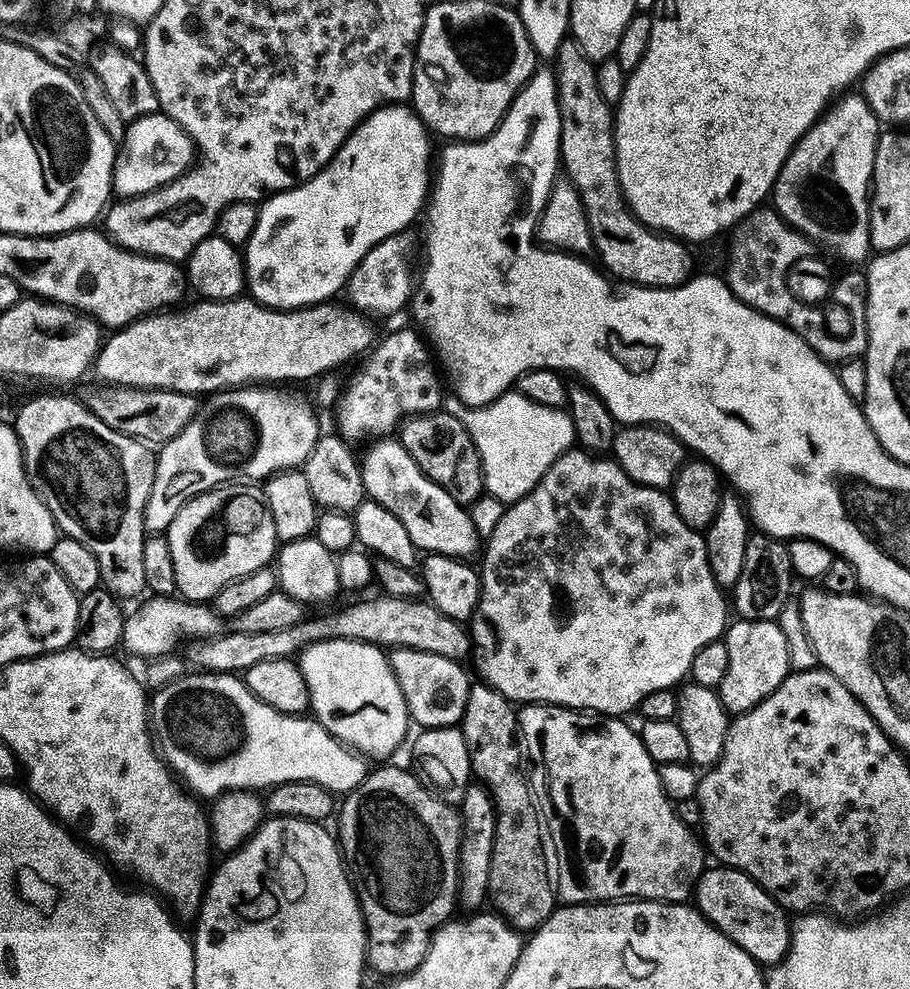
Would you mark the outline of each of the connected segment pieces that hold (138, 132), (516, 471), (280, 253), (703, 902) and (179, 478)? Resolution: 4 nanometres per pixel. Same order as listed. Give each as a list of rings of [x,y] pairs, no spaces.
[[[157,114],[150,118],[142,118],[138,122],[127,125],[128,133],[124,136],[124,144],[119,145],[114,166],[114,182],[112,191],[120,200],[133,200],[139,196],[145,196],[151,192],[157,192],[160,188],[170,186],[178,178],[182,178],[192,169],[198,159],[196,144],[169,116]]]
[[[519,390],[507,392],[484,408],[470,408],[455,398],[445,399],[443,411],[449,412],[474,438],[484,471],[487,495],[501,500],[504,506],[516,504],[526,498],[546,478],[546,474],[577,443],[575,424],[567,411],[538,406],[530,402]]]
[[[389,106],[386,108],[380,108],[374,114],[370,114],[361,124],[356,127],[352,132],[352,137],[348,141],[346,141],[343,146],[338,150],[338,154],[336,157],[328,163],[327,166],[323,168],[318,175],[314,178],[310,178],[306,181],[305,184],[299,184],[297,188],[292,188],[289,192],[279,192],[277,196],[273,196],[265,201],[263,201],[262,207],[260,208],[260,217],[258,218],[258,226],[254,230],[254,234],[250,238],[250,242],[246,245],[246,267],[247,267],[247,291],[250,293],[251,299],[255,300],[260,305],[264,305],[269,309],[280,309],[283,312],[288,312],[292,309],[297,308],[313,308],[315,304],[327,304],[329,302],[335,301],[337,299],[336,296],[345,291],[348,287],[348,279],[352,277],[354,274],[354,270],[358,267],[359,264],[363,262],[367,256],[373,252],[373,250],[378,247],[382,242],[386,242],[386,238],[394,238],[400,232],[409,231],[413,227],[412,223],[415,222],[416,219],[421,219],[422,213],[425,211],[426,205],[430,200],[430,193],[432,190],[432,186],[434,183],[434,152],[432,156],[432,140],[433,137],[430,135],[428,128],[423,124],[420,120],[420,117],[416,115],[415,111],[411,107],[408,106]]]
[[[723,866],[709,867],[694,889],[694,904],[719,932],[726,934],[761,966],[775,966],[788,957],[792,945],[789,913],[749,876]]]
[[[247,386],[207,397],[200,413],[190,424],[159,449],[154,490],[150,490],[150,502],[146,502],[145,533],[163,537],[170,526],[174,526],[174,518],[178,518],[179,512],[196,496],[206,495],[237,482],[267,482],[282,472],[303,469],[321,438],[322,429],[312,410],[313,405],[308,405],[302,397],[283,390],[285,389],[280,386]]]

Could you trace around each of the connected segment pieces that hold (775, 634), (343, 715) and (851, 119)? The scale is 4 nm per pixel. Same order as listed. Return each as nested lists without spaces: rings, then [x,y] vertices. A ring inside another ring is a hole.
[[[742,620],[729,623],[722,644],[728,647],[728,669],[724,672],[724,681],[718,684],[720,701],[729,714],[743,714],[754,710],[793,671],[792,648],[788,645],[788,636],[780,629],[775,620]]]
[[[327,640],[326,642],[318,642],[304,649],[298,657],[298,663],[302,674],[306,678],[306,686],[310,690],[310,698],[312,699],[311,715],[321,724],[322,727],[329,732],[335,740],[339,740],[341,744],[347,744],[353,752],[367,758],[369,761],[384,762],[387,756],[392,756],[404,744],[404,739],[408,736],[408,724],[410,725],[410,717],[408,707],[406,706],[406,698],[402,694],[402,686],[398,686],[398,678],[394,674],[390,663],[390,656],[385,649],[374,644],[363,644],[357,640]]]
[[[845,94],[839,97],[824,113],[824,117],[804,135],[802,142],[798,142],[786,166],[782,166],[782,174],[778,174],[774,208],[784,223],[811,240],[817,249],[825,248],[830,255],[852,264],[848,266],[867,265],[873,255],[870,238],[872,179],[874,178],[874,158],[878,154],[881,135],[881,122],[863,95]]]

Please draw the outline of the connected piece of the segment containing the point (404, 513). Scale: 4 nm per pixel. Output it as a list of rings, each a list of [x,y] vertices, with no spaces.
[[[380,438],[367,445],[368,453],[362,456],[364,491],[367,499],[385,507],[406,528],[417,550],[434,556],[453,556],[467,561],[481,551],[482,536],[472,521],[465,505],[460,504],[442,486],[438,486],[410,458],[410,454],[396,438]]]

